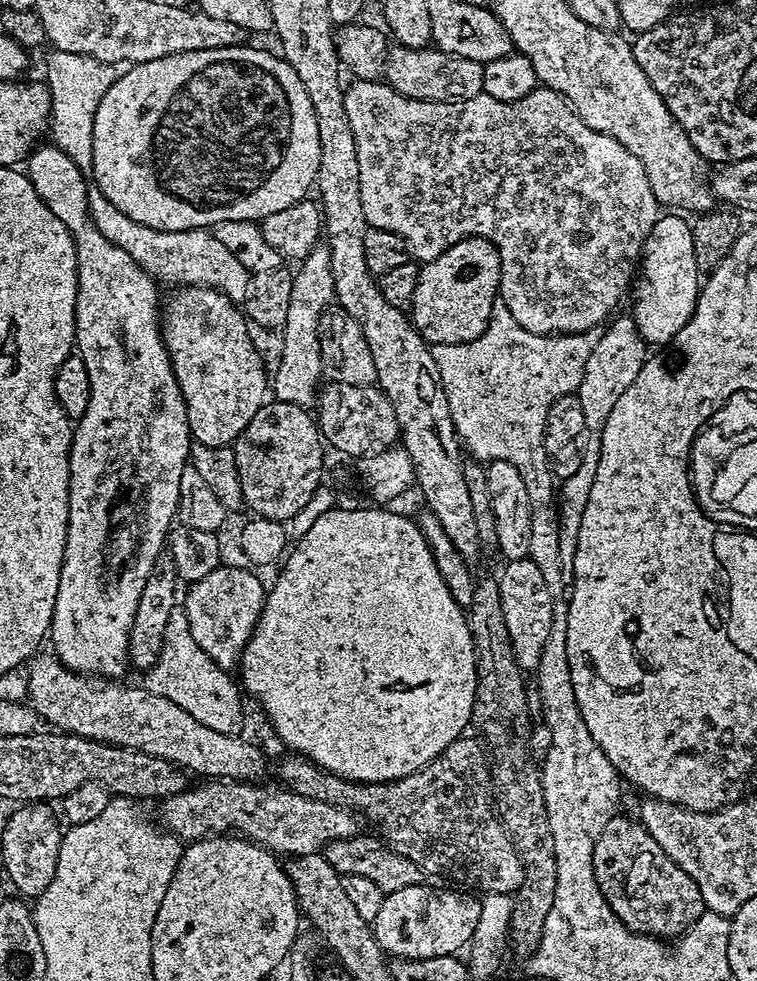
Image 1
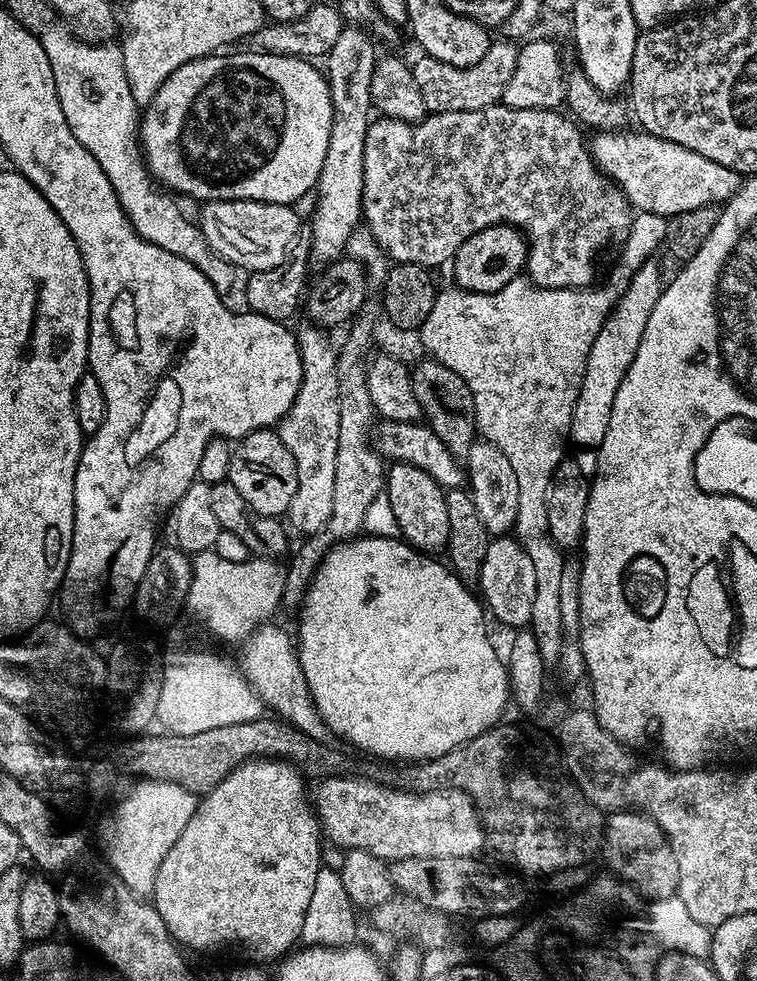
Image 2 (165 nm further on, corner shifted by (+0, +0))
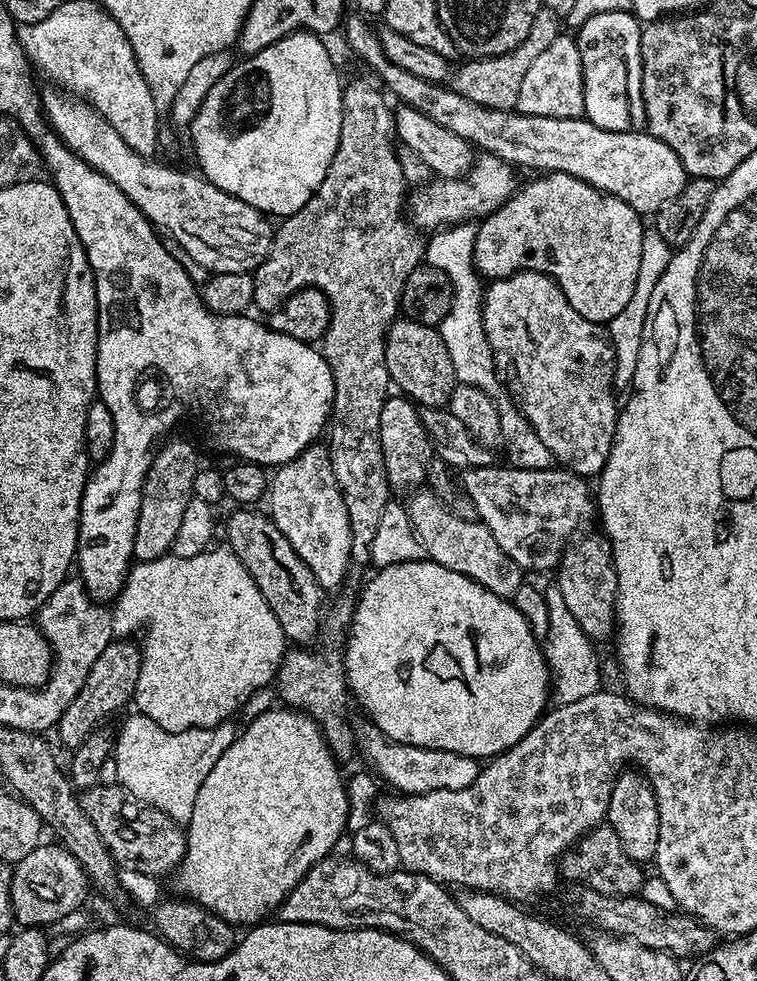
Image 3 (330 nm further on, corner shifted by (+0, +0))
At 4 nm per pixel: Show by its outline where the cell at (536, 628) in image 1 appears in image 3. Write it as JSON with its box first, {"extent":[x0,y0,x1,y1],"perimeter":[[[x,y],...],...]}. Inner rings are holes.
{"extent":[406,490,522,597],"perimeter":[[[416,490],[407,497],[406,509],[409,522],[418,542],[424,547],[424,555],[458,574],[466,574],[474,582],[486,586],[499,596],[511,597],[522,582],[522,569],[506,555],[502,546],[494,542],[494,534],[479,519],[459,520],[449,508],[430,490]]]}

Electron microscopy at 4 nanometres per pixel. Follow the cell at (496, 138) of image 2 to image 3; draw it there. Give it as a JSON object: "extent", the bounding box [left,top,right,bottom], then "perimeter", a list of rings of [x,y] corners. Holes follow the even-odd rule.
{"extent":[406,154,518,234],"perimeter":[[[487,154],[477,155],[472,161],[472,167],[463,176],[454,180],[436,178],[431,181],[433,184],[422,185],[413,196],[411,193],[406,200],[407,215],[417,229],[428,234],[453,224],[463,224],[489,216],[516,191],[518,179],[516,180],[515,174],[517,175],[513,165],[502,158]]]}

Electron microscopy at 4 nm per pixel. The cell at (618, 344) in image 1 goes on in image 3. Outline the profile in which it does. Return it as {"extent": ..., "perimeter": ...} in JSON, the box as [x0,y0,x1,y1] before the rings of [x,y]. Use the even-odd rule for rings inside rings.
{"extent":[606,226,674,390],"perimeter":[[[655,226],[645,231],[642,238],[642,258],[638,262],[638,278],[634,282],[634,295],[631,296],[630,302],[626,302],[622,314],[614,314],[614,318],[606,325],[614,350],[612,387],[617,390],[631,389],[634,370],[638,366],[638,350],[642,350],[642,334],[646,326],[646,310],[650,310],[650,294],[654,294],[654,286],[658,286],[658,278],[662,278],[666,266],[670,266],[673,251],[674,249],[666,242],[666,238],[658,234]]]}

